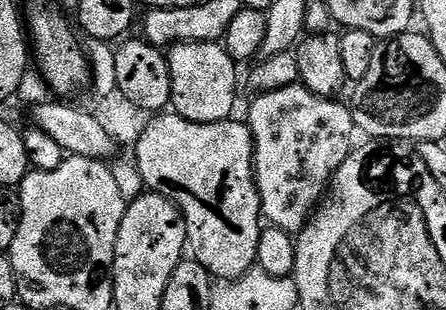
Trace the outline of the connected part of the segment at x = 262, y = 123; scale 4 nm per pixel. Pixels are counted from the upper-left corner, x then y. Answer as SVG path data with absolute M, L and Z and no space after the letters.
M303 84L261 92L248 108L246 123L256 147L256 189L263 219L273 228L298 234L308 225L337 170L352 152L358 129L352 109L336 98L319 96Z

